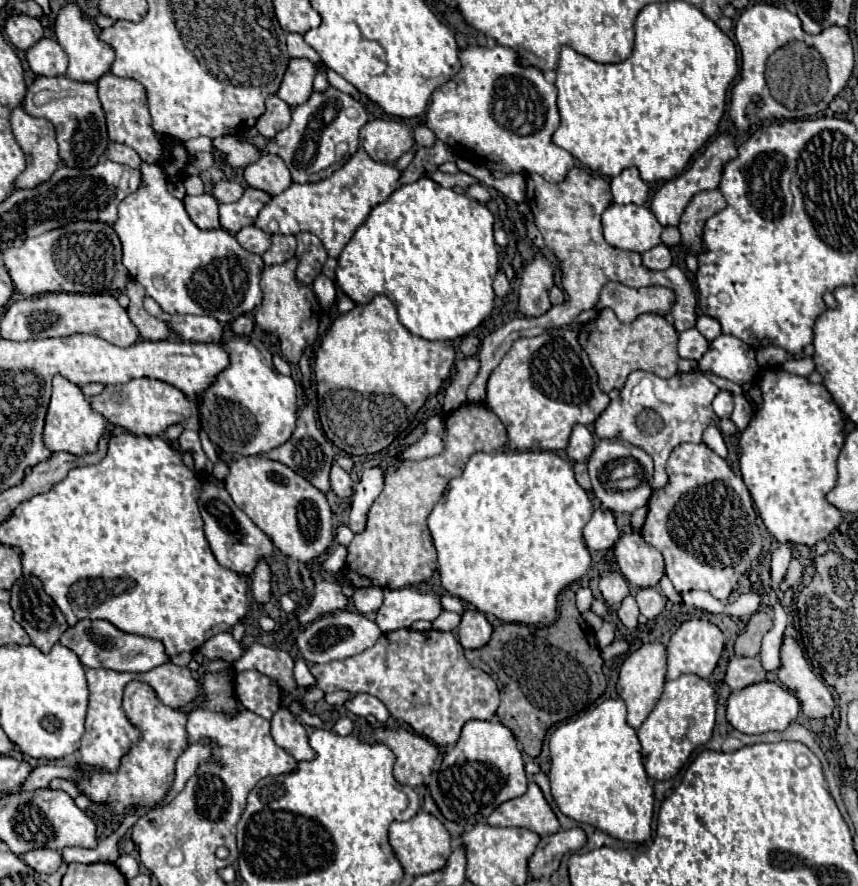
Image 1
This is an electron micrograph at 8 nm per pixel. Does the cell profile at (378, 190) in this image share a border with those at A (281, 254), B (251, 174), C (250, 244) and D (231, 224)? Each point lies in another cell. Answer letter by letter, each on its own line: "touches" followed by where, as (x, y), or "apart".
A: touches (286, 235)
B: touches (282, 191)
C: touches (263, 230)
D: touches (264, 205)

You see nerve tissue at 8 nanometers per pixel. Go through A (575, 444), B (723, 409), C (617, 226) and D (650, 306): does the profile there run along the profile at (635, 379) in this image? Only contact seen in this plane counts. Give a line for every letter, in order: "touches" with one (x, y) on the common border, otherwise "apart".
A: touches (593, 433)
B: touches (711, 406)
C: apart
D: apart

